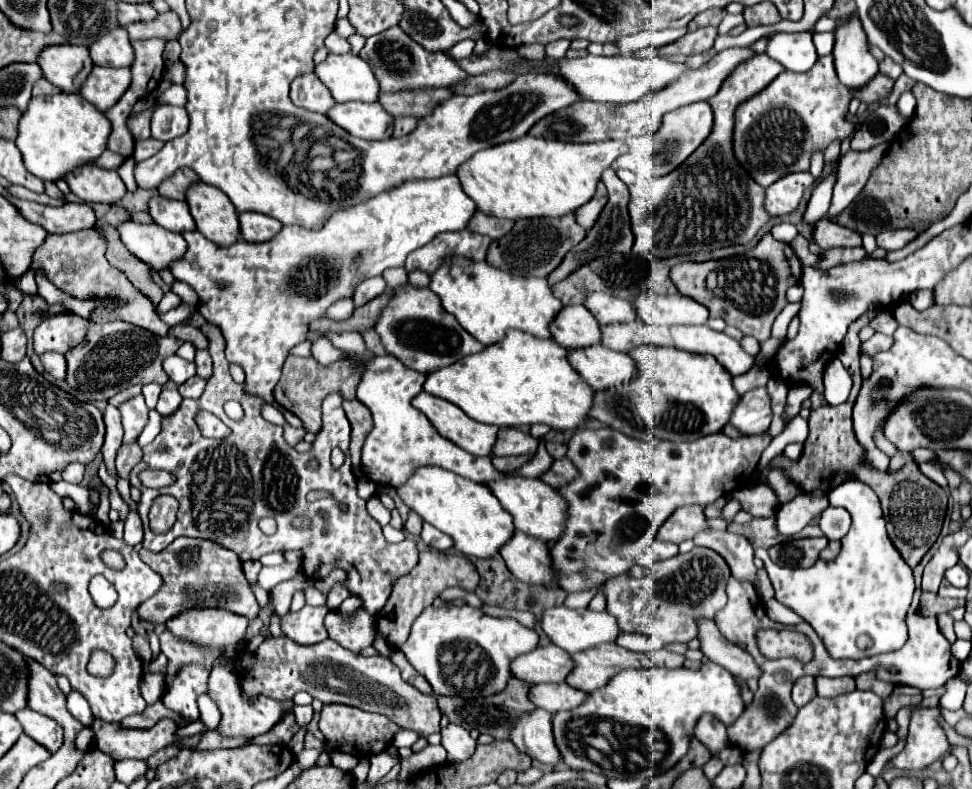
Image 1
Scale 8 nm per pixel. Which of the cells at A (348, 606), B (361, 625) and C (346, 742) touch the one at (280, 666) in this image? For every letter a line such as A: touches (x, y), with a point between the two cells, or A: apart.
A: apart
B: touches (342, 646)
C: touches (366, 711)

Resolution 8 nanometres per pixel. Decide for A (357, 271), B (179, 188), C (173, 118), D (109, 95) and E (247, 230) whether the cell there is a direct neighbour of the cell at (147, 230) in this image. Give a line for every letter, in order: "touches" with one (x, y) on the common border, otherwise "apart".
A: touches (185, 251)
B: apart
C: apart
D: apart
E: apart

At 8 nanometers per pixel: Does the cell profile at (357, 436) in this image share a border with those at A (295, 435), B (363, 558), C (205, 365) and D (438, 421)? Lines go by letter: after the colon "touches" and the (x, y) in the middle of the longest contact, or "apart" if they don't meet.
A: apart
B: touches (349, 440)
C: apart
D: apart

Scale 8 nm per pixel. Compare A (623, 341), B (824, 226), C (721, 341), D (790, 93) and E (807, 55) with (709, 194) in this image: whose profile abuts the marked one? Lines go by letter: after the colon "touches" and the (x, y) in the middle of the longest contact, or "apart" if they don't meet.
A: apart
B: apart
C: apart
D: touches (733, 129)
E: touches (776, 60)

